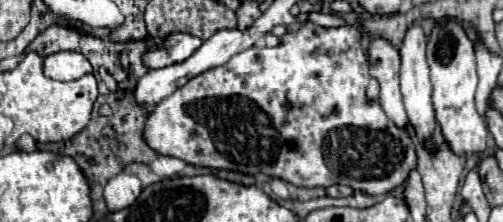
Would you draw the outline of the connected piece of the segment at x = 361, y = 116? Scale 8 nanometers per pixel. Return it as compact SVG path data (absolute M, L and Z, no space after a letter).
M306 21L298 29L290 29L280 37L278 47L250 47L238 55L234 55L226 65L208 69L196 77L192 77L184 87L178 87L170 97L166 97L162 103L154 107L154 111L148 115L146 125L144 125L144 141L150 149L154 149L160 155L176 157L182 159L190 165L200 165L200 167L210 167L210 169L230 169L230 171L240 171L248 175L264 173L270 177L280 177L292 185L298 187L330 187L332 183L342 183L348 185L356 191L362 191L366 195L386 195L392 189L400 187L410 171L416 169L418 157L416 157L416 147L408 135L406 129L398 127L388 115L382 111L378 99L368 99L366 89L368 89L370 73L368 73L368 63L366 55L362 49L362 35L360 29L354 25L344 25L338 29L324 29L320 25L314 25L312 21Z

